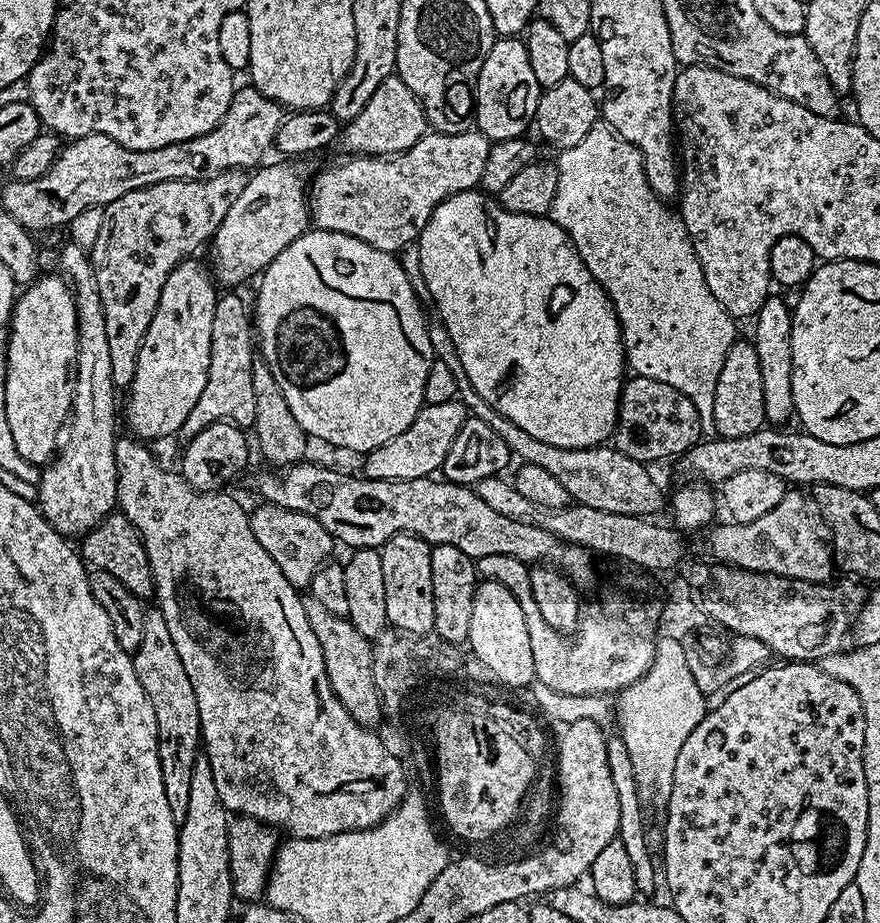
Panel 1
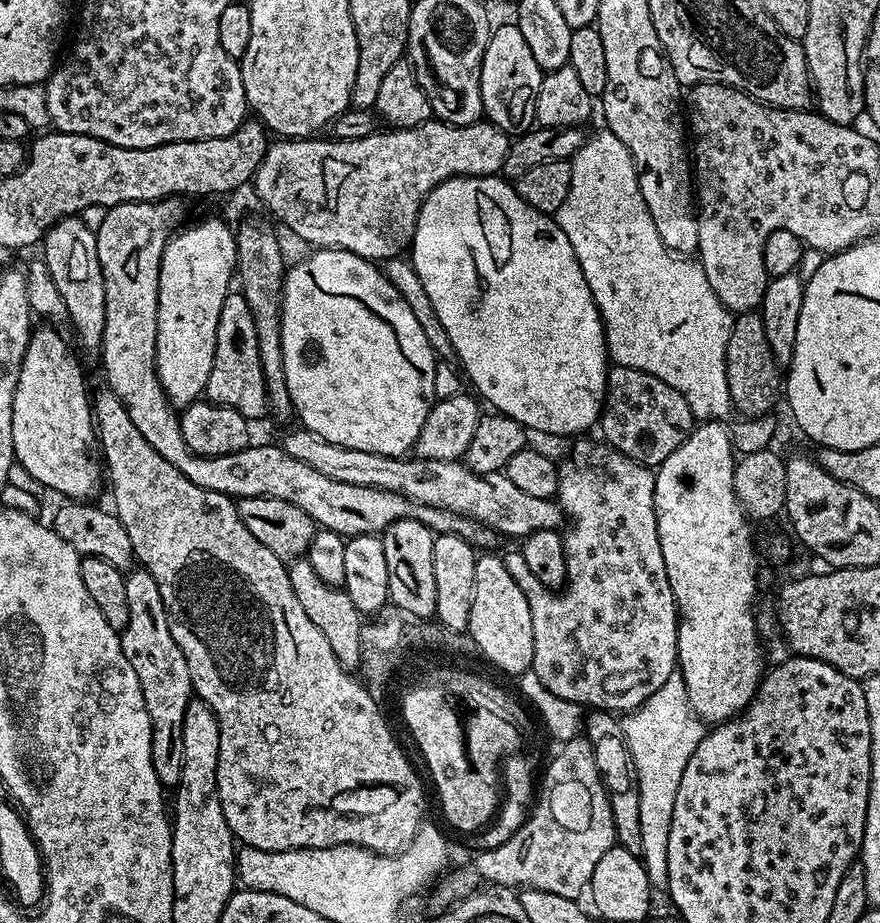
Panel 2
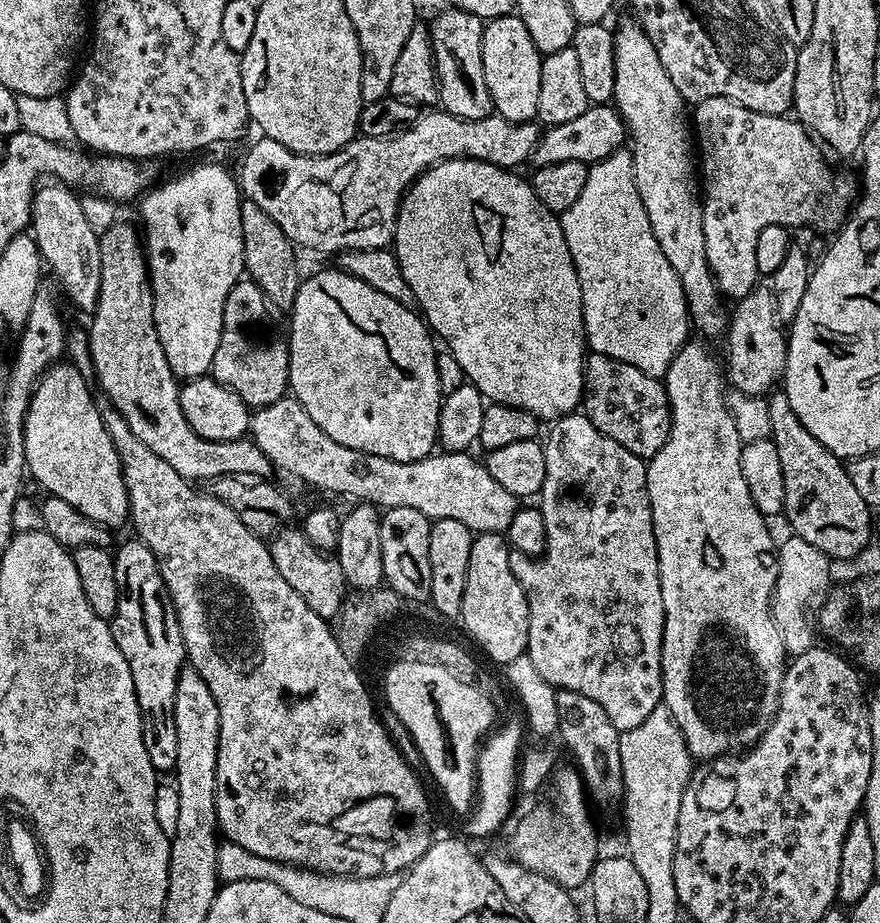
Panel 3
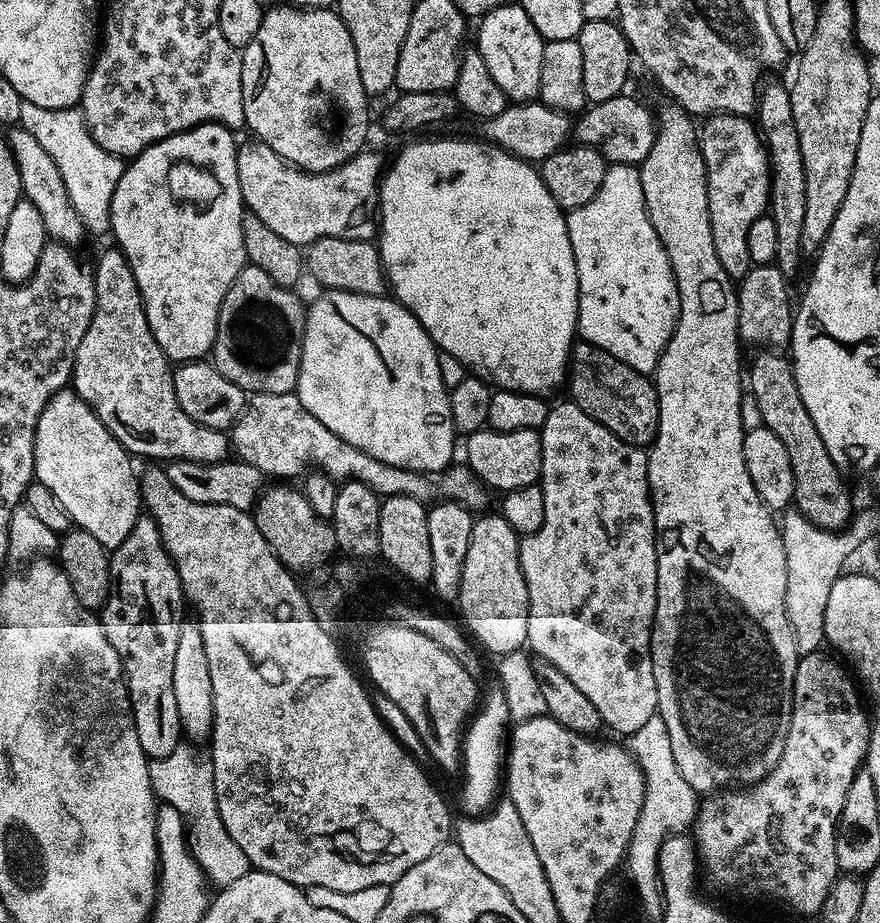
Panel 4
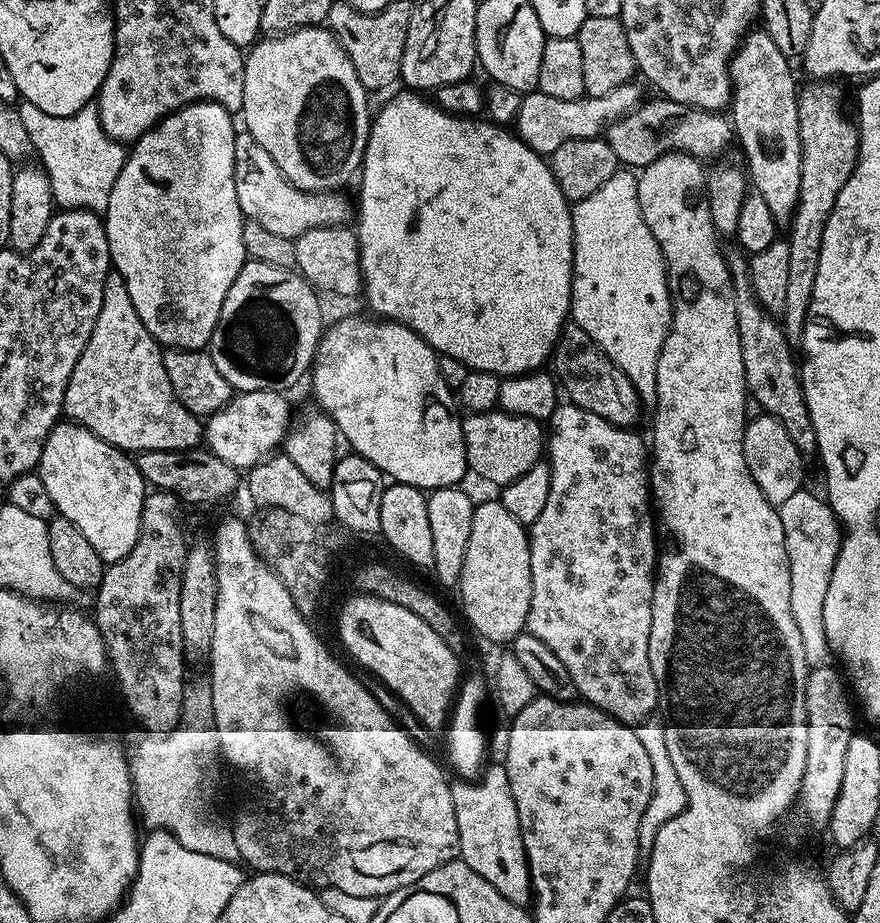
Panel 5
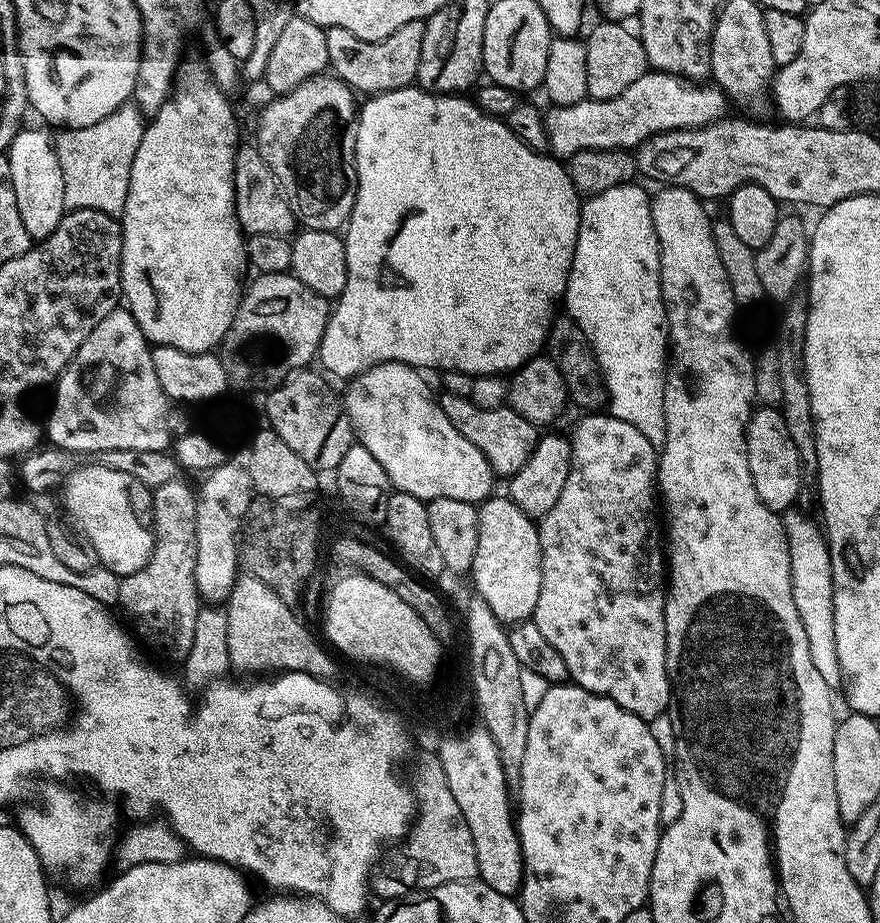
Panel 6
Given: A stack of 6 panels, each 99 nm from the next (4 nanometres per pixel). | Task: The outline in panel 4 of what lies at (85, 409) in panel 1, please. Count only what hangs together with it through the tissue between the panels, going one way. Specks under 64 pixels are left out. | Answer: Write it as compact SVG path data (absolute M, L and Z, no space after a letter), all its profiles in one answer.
M12 126L7 132L6 139L14 154L14 162L18 166L23 199L38 206L38 214L42 214L42 226L46 226L53 241L69 246L82 243L86 240L86 233L77 212L74 211L74 206L70 206L70 194L66 194L66 185L62 182L62 174L58 171L54 158L46 154L45 148L39 144L38 138L34 138L34 134L30 134L30 130Z

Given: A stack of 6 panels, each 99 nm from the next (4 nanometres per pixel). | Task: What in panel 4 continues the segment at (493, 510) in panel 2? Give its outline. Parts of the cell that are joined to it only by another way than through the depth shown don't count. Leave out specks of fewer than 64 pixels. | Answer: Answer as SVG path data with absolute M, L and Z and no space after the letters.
M295 391L286 394L255 393L245 403L243 412L230 429L230 448L239 459L250 466L258 466L258 470L268 478L288 478L284 476L303 477L313 468L325 472L331 480L343 482L357 480L376 491L377 496L405 496L415 500L431 501L436 488L443 499L448 502L464 504L473 510L479 510L484 504L485 485L481 484L467 466L449 467L439 473L440 480L435 484L431 475L414 472L405 468L390 466L386 462L378 462L370 454L358 450L358 446L350 446L334 430L326 430L306 406L302 406Z

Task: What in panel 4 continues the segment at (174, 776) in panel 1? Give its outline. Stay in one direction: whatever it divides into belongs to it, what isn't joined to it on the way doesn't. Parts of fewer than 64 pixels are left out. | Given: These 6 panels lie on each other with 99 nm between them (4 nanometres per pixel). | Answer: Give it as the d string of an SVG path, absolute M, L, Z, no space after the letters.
M142 514L134 522L134 526L130 530L130 534L116 548L110 552L110 574L112 575L112 585L110 586L110 594L108 601L105 602L102 611L99 613L98 619L100 625L104 627L106 638L110 638L110 646L114 646L114 650L118 650L118 658L124 667L124 681L128 687L128 697L132 703L132 713L134 714L134 726L138 730L138 742L142 742L142 750L153 760L166 758L172 751L182 742L182 733L180 730L180 719L178 718L178 701L174 698L174 653L178 651L178 634L180 633L180 624L186 619L184 587L178 578L178 570L174 566L174 562L170 558L170 554L165 550L164 543L160 537L160 531L155 520L151 515Z

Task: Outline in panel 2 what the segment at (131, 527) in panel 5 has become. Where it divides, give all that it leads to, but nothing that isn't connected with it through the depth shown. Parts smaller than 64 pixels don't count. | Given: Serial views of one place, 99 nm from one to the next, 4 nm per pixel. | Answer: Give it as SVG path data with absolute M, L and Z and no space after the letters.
M37 327L29 338L12 407L14 460L47 490L84 502L102 484L102 456L94 427L90 388L84 385L80 360L64 341L63 331Z

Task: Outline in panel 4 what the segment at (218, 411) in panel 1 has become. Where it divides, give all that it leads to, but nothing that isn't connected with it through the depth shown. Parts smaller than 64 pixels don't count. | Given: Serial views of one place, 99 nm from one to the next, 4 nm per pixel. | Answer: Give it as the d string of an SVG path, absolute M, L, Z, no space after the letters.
M245 263L244 268L234 278L226 298L222 302L222 310L218 314L216 340L212 343L211 363L216 365L222 375L230 378L234 386L238 386L246 394L265 392L266 394L286 394L293 391L298 378L298 370L302 362L302 342L304 341L305 301L296 297L295 291L278 286L266 270Z

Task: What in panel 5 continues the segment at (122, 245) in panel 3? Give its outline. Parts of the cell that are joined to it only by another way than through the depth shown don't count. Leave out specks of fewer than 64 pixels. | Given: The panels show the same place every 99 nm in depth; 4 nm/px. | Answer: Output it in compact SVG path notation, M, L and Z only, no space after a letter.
M118 274L109 275L104 283L102 310L94 322L86 350L82 350L74 366L74 374L70 374L68 379L63 415L129 454L150 450L187 452L201 447L201 417L186 410L186 406L182 406L174 394L174 386L170 386L170 378L166 374L162 346L152 337L150 330L146 330L142 318L138 318L138 310L134 310L134 302L130 302L130 290L126 290L126 282Z

